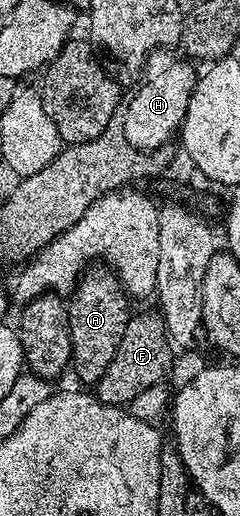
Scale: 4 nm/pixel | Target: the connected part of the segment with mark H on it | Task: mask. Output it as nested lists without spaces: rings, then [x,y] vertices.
[[[158,50],[150,54],[143,69],[145,81],[134,90],[129,105],[128,100],[124,105],[119,123],[125,135],[125,143],[130,148],[137,148],[141,152],[164,148],[170,143],[172,136],[174,139],[178,135],[181,124],[185,121],[187,106],[199,79],[199,72],[192,68],[194,65],[188,59],[180,55],[172,56],[173,54],[169,50]]]

